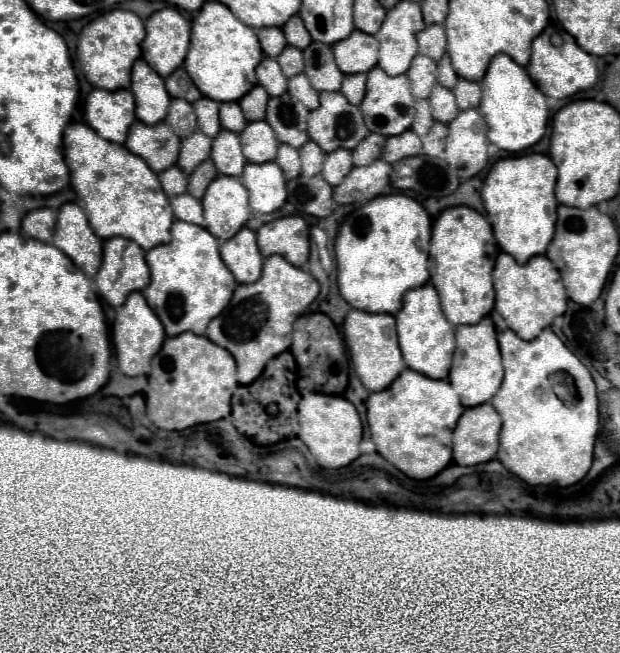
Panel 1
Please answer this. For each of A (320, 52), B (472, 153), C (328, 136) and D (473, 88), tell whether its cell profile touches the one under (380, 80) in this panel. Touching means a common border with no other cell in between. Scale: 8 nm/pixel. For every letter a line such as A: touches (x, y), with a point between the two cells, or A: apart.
A: apart
B: apart
C: touches (363, 119)
D: apart

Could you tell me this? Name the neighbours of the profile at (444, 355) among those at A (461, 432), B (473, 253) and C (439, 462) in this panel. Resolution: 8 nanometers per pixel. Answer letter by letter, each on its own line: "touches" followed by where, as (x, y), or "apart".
A: apart
B: touches (440, 304)
C: touches (425, 374)

